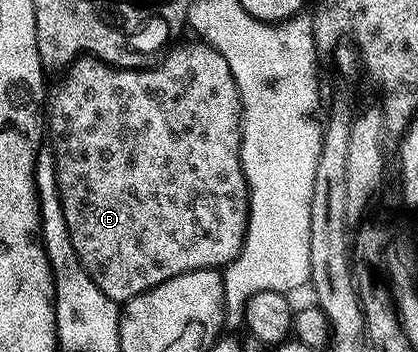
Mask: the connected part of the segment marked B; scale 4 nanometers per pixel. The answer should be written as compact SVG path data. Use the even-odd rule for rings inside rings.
M178 44L170 48L152 69L116 69L96 57L79 57L64 70L62 77L65 78L58 83L54 93L52 90L47 101L47 137L53 140L51 152L57 165L57 190L61 196L63 219L67 219L69 238L79 255L81 266L87 275L91 275L99 291L118 303L130 301L135 295L154 289L159 283L180 273L224 267L235 260L245 242L245 229L249 226L249 188L241 166L239 87L231 75L231 67L227 67L227 59L209 45L196 44Z

